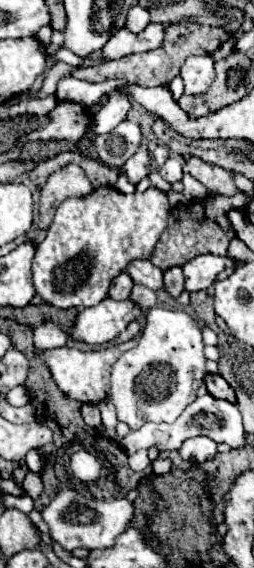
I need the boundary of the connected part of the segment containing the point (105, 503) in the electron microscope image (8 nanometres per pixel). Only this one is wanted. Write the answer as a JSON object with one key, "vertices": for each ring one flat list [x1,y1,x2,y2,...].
{"vertices":[[75,489,57,491,51,503,41,509,41,517,47,523,53,541,57,541,65,551,73,551,79,547,83,549,111,547,117,535,121,535,127,529,129,521,133,519,133,513,135,513,133,505,125,497,99,501,99,499,83,497]]}

